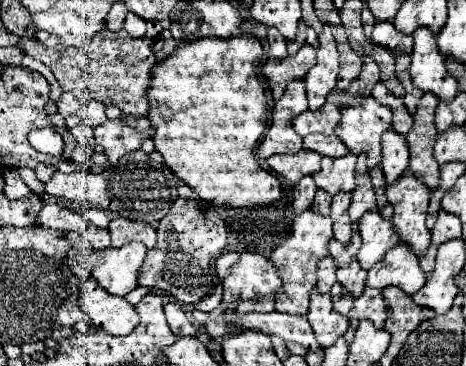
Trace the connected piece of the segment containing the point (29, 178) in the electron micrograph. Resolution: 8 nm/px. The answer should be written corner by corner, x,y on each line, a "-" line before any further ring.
22,167
22,169
18,169
20,171
20,175
22,175
22,179
24,179
24,183
36,193
36,195
44,195
44,183
40,183
38,179
36,179
36,175
34,175
34,169
30,169
30,167

